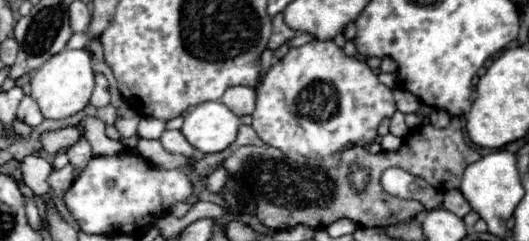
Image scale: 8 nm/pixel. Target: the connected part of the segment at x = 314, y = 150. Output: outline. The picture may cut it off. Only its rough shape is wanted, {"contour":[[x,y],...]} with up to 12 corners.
{"contour":[[334,41],[292,47],[252,127],[292,161],[368,145],[392,91]]}

